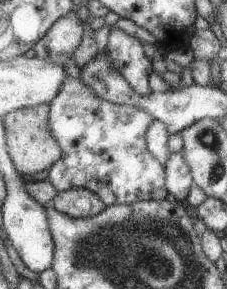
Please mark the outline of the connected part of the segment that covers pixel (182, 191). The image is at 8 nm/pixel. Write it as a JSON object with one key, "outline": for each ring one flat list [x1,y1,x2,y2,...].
{"outline":[[182,151,170,154,163,167,167,193,172,194,176,201,184,202,188,189,193,185,193,178]]}

